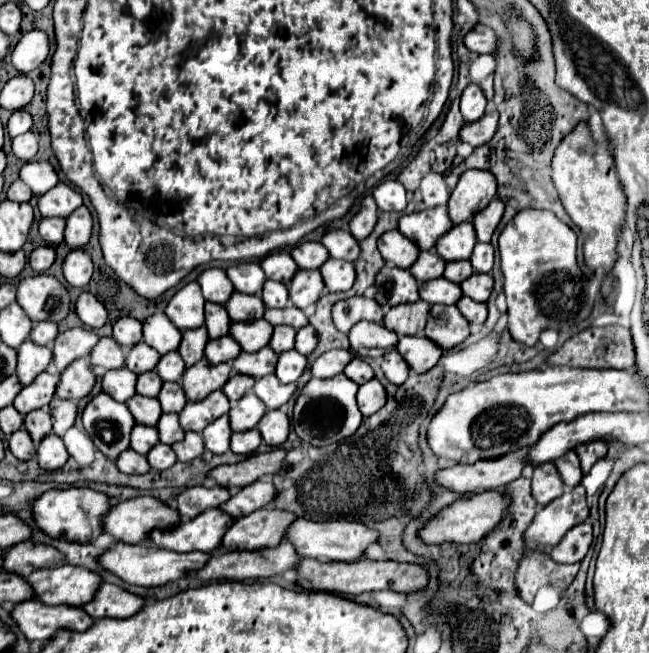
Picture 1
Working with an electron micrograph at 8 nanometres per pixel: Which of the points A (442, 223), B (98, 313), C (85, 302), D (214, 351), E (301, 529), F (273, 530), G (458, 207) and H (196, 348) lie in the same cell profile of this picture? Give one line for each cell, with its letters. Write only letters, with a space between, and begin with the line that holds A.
A
B C
D
E
F
G
H

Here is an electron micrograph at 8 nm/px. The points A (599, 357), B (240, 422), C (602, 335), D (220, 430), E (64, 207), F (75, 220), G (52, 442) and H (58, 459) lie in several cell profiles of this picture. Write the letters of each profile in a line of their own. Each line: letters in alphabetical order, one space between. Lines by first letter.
A C
B
D
E
F
G H

